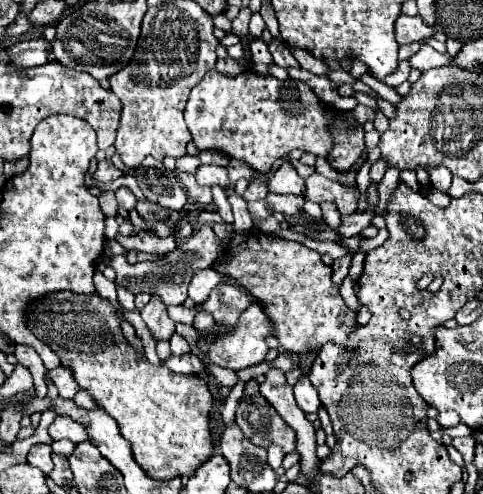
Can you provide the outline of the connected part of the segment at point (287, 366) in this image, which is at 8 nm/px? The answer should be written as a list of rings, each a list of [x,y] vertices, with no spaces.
[[[281,353],[270,363],[270,366],[287,372],[294,369],[297,364],[290,355]]]

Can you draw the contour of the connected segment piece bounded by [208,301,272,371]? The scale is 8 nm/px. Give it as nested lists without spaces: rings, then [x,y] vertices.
[[[254,301],[248,309],[242,311],[240,323],[232,331],[216,337],[216,341],[208,347],[208,357],[210,357],[212,363],[216,363],[220,367],[226,367],[226,369],[232,369],[232,371],[254,367],[254,365],[262,363],[264,357],[266,357],[266,353],[268,353],[266,337],[270,333],[272,333],[272,323],[268,321],[262,305],[258,301]]]

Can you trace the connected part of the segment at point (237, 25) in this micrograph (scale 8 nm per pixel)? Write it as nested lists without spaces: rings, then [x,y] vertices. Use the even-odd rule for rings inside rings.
[[[242,9],[240,11],[240,15],[232,21],[232,27],[234,27],[234,33],[236,35],[248,35],[248,23],[250,23],[250,15],[252,15],[252,11],[250,9]]]

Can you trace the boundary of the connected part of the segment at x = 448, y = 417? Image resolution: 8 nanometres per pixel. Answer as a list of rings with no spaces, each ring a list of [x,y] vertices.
[[[442,411],[442,413],[438,413],[436,421],[440,427],[456,427],[460,423],[460,417],[456,411]]]

